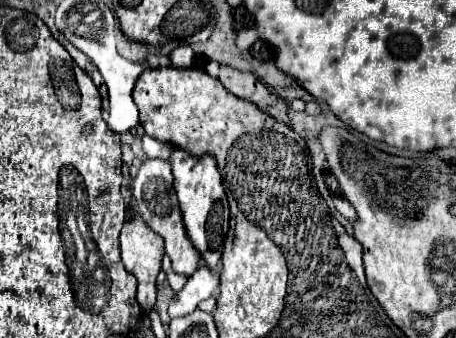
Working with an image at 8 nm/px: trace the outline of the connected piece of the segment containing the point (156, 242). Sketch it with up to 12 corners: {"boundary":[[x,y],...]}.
{"boundary":[[140,215],[120,233],[126,271],[138,279],[138,303],[156,303],[164,241]]}

